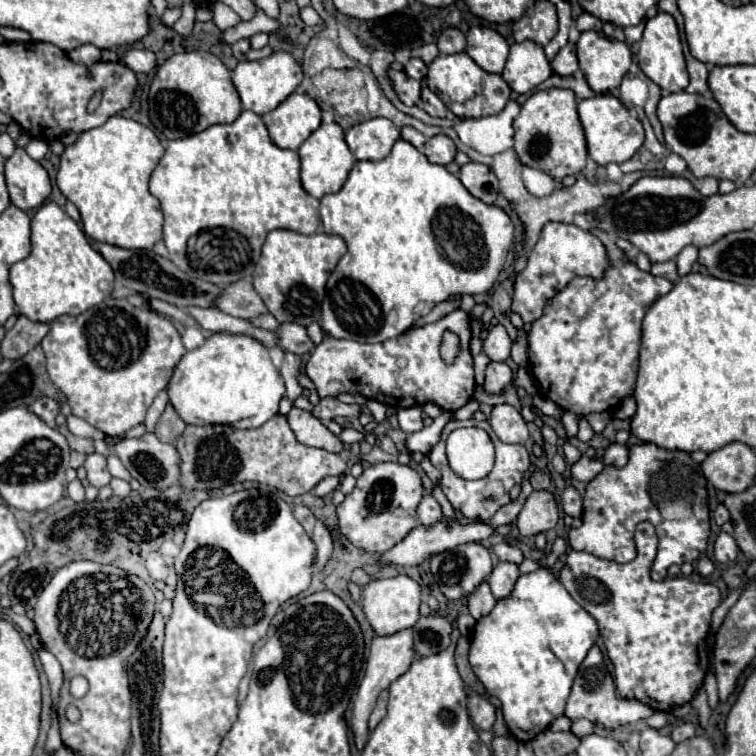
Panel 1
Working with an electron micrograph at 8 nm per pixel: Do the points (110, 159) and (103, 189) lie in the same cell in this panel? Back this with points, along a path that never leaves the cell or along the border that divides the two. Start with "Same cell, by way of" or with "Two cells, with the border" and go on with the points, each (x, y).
Same cell, by way of (99, 186)

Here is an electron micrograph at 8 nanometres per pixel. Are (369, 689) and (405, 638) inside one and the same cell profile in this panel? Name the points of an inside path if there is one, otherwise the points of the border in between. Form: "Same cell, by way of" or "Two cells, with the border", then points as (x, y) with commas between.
Same cell, by way of (375, 660)

